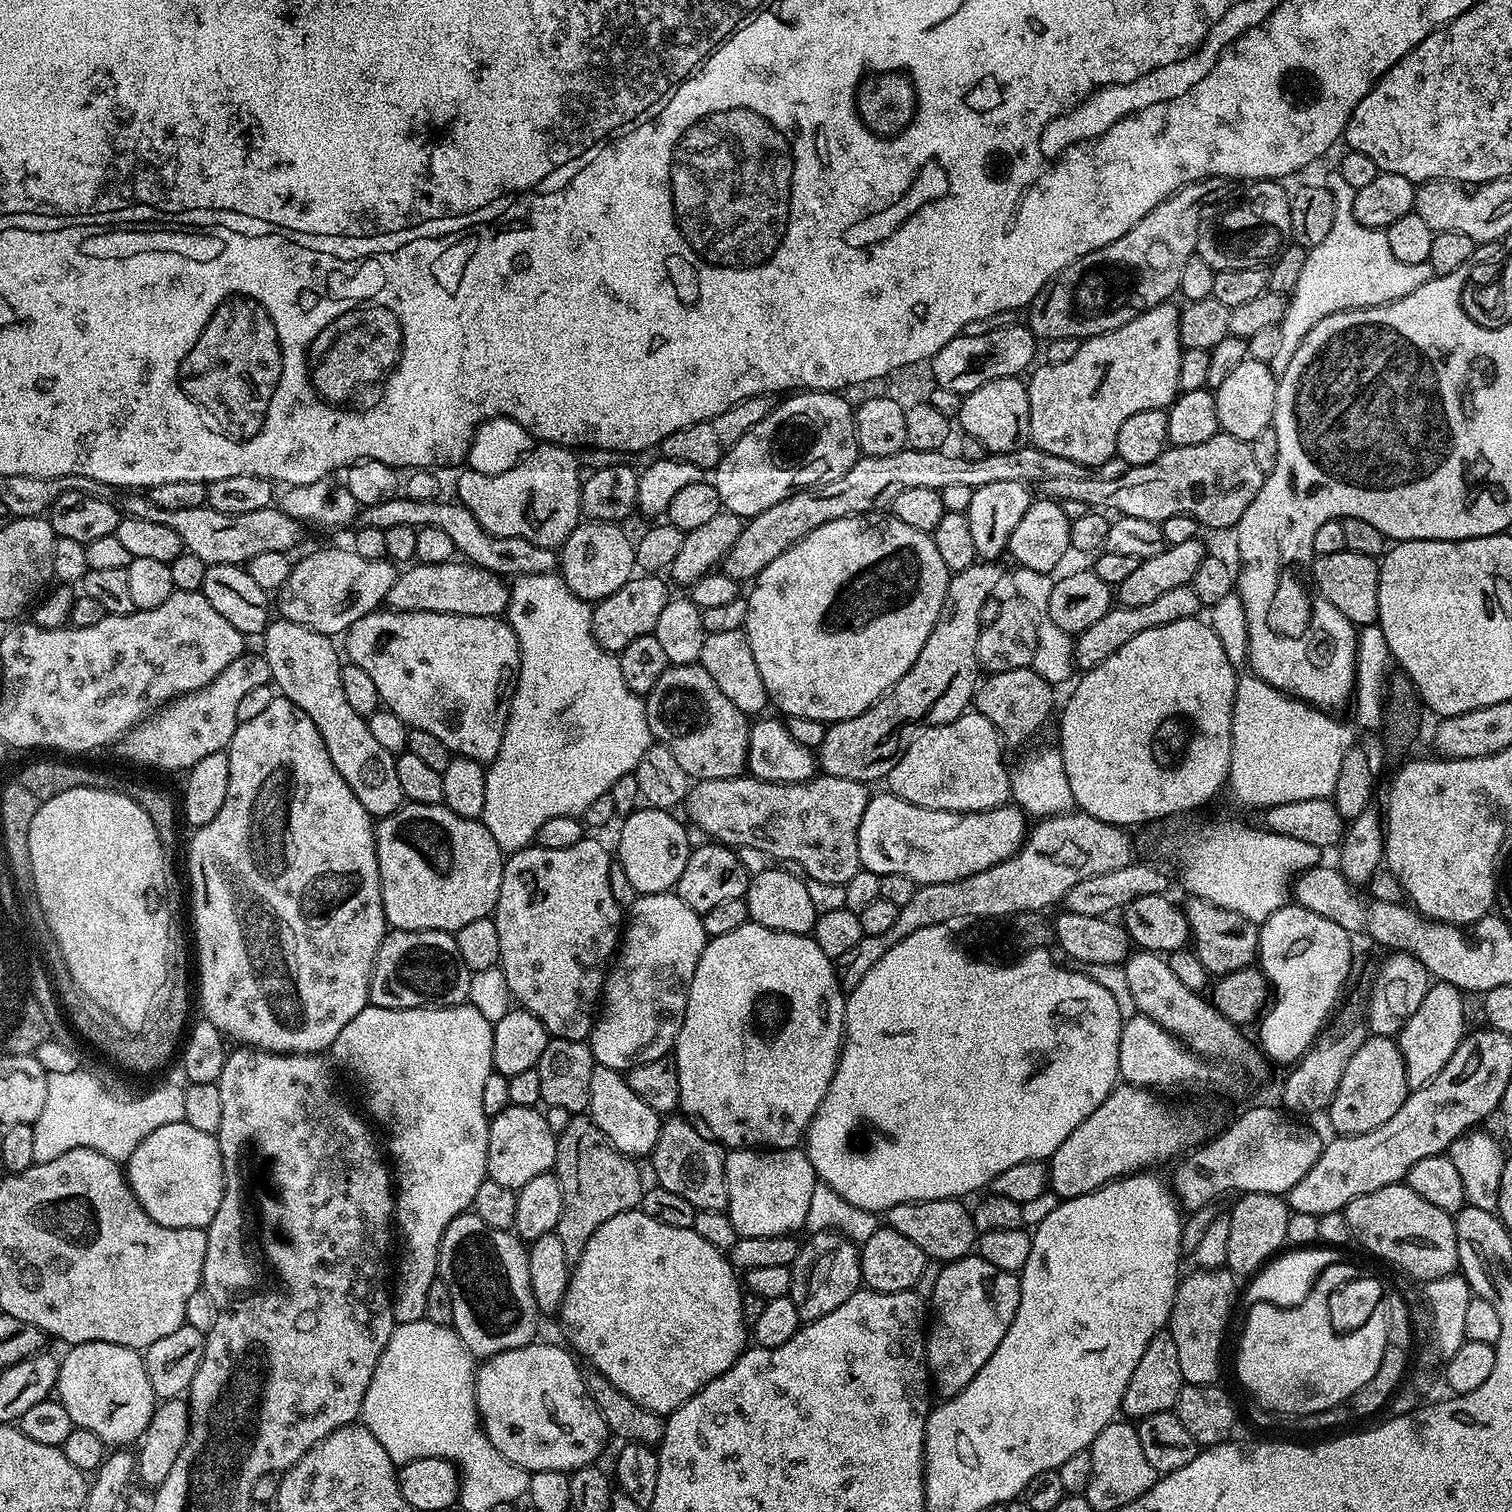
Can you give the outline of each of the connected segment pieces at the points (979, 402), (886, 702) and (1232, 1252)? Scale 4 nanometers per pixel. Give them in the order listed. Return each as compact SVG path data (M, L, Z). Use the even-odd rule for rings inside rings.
M1003 376L987 380L978 386L978 390L967 393L960 401L958 428L963 435L978 438L978 442L982 442L989 452L1009 452L1029 447L1032 435L1027 383L1014 376Z
M977 562L949 575L940 617L914 666L910 666L906 675L877 704L871 704L854 718L838 720L825 727L818 749L818 768L823 775L865 782L883 781L923 728L949 724L969 711L978 687L976 647L982 627L980 615L986 598L990 598L1000 584L1000 566L996 562Z
M1246 1192L1237 1195L1235 1200L1236 1205L1227 1213L1230 1238L1227 1243L1226 1267L1237 1278L1251 1278L1285 1247L1290 1209L1284 1196L1274 1194Z

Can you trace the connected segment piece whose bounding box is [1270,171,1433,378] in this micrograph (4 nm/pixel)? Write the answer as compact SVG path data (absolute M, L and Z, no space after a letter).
M1340 171L1329 173L1324 187L1334 198L1334 226L1330 234L1318 242L1318 246L1307 249L1308 257L1298 277L1297 285L1287 297L1288 309L1278 325L1282 343L1270 361L1273 374L1278 378L1290 366L1294 350L1306 338L1306 334L1322 318L1355 308L1373 308L1379 304L1389 304L1422 286L1432 279L1432 267L1426 264L1398 262L1390 250L1387 231L1362 226L1353 218L1356 188L1343 180Z

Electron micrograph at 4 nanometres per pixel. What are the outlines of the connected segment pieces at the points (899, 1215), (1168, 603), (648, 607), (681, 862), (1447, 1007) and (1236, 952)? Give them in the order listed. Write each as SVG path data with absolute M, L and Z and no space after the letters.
M959 1199L922 1200L919 1204L906 1202L887 1209L886 1224L887 1227L898 1230L898 1234L910 1238L910 1242L914 1242L914 1246L918 1246L918 1250L922 1250L929 1261L960 1260L975 1249L978 1239L969 1205L964 1204L967 1203Z
M1191 584L1169 590L1167 594L1162 594L1156 601L1146 606L1130 606L1129 608L1113 606L1106 614L1102 614L1102 618L1098 618L1098 622L1094 622L1094 626L1086 626L1086 630L1082 630L1075 637L1075 667L1087 670L1098 666L1106 658L1110 658L1110 654L1114 654L1118 646L1126 646L1126 642L1130 642L1134 634L1142 630L1150 630L1154 626L1166 626L1170 622L1190 620L1199 617L1200 612L1202 612L1202 606Z
M660 574L633 575L632 579L614 590L614 594L610 594L592 608L592 633L598 646L602 646L607 652L619 654L623 648L630 646L630 642L634 642L634 638L655 633L658 618L662 610L666 610L670 599L669 581L664 581L664 578Z
M637 807L636 811L623 817L620 828L620 841L616 844L618 863L626 870L634 890L641 896L673 891L686 870L690 851L685 821L663 808Z
M1443 982L1429 983L1426 998L1422 998L1422 1006L1402 1026L1398 1033L1398 1043L1404 1065L1406 1066L1406 1082L1409 1089L1425 1088L1438 1074L1442 1074L1442 1066L1450 1062L1454 1050L1458 1050L1461 1040L1466 1035L1464 1028L1465 993L1460 989Z
M1192 898L1189 901L1189 904L1186 904L1186 915L1190 933L1190 948L1200 959L1207 972L1213 977L1219 978L1239 968L1246 968L1257 963L1260 950L1260 929L1254 921L1242 914L1238 914L1234 910L1222 910L1205 900Z

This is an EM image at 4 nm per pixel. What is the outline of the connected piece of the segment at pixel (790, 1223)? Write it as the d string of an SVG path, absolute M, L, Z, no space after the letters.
M799 1147L787 1149L731 1149L724 1159L728 1217L741 1237L785 1236L805 1225L812 1192L818 1183L807 1153Z

